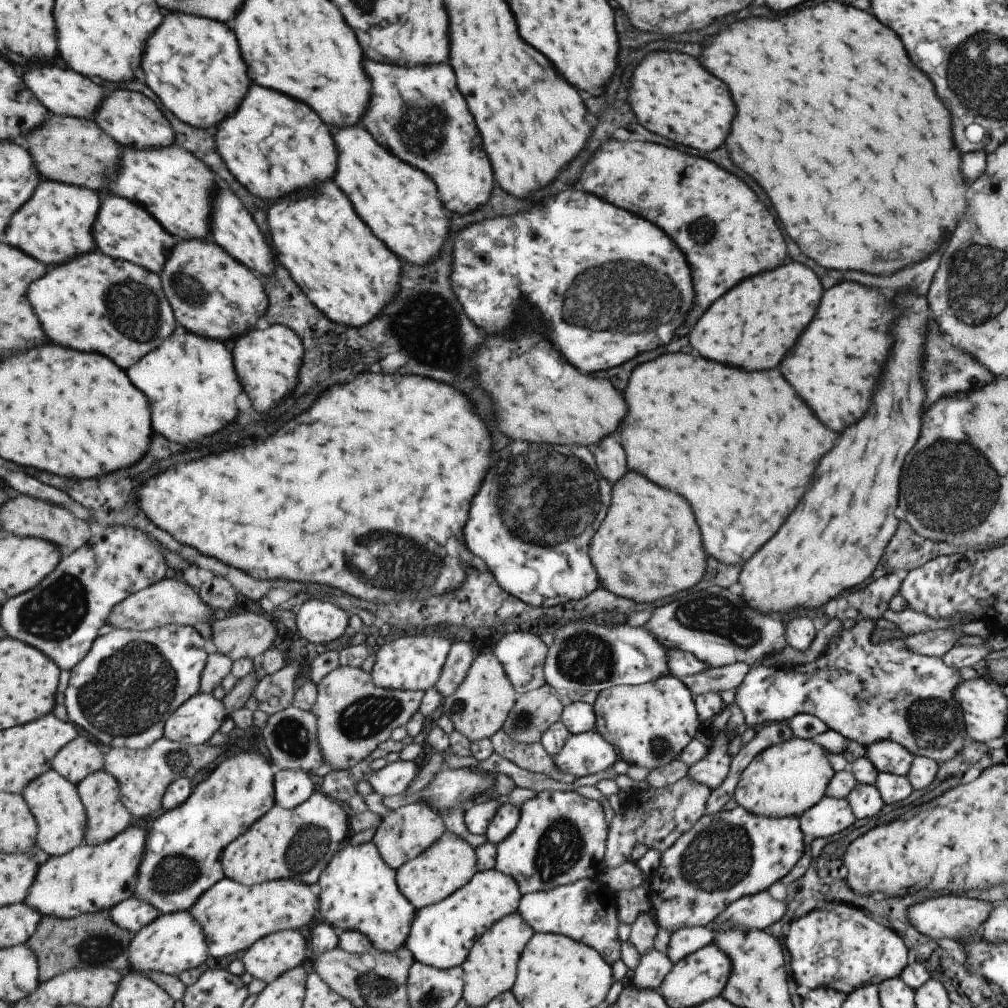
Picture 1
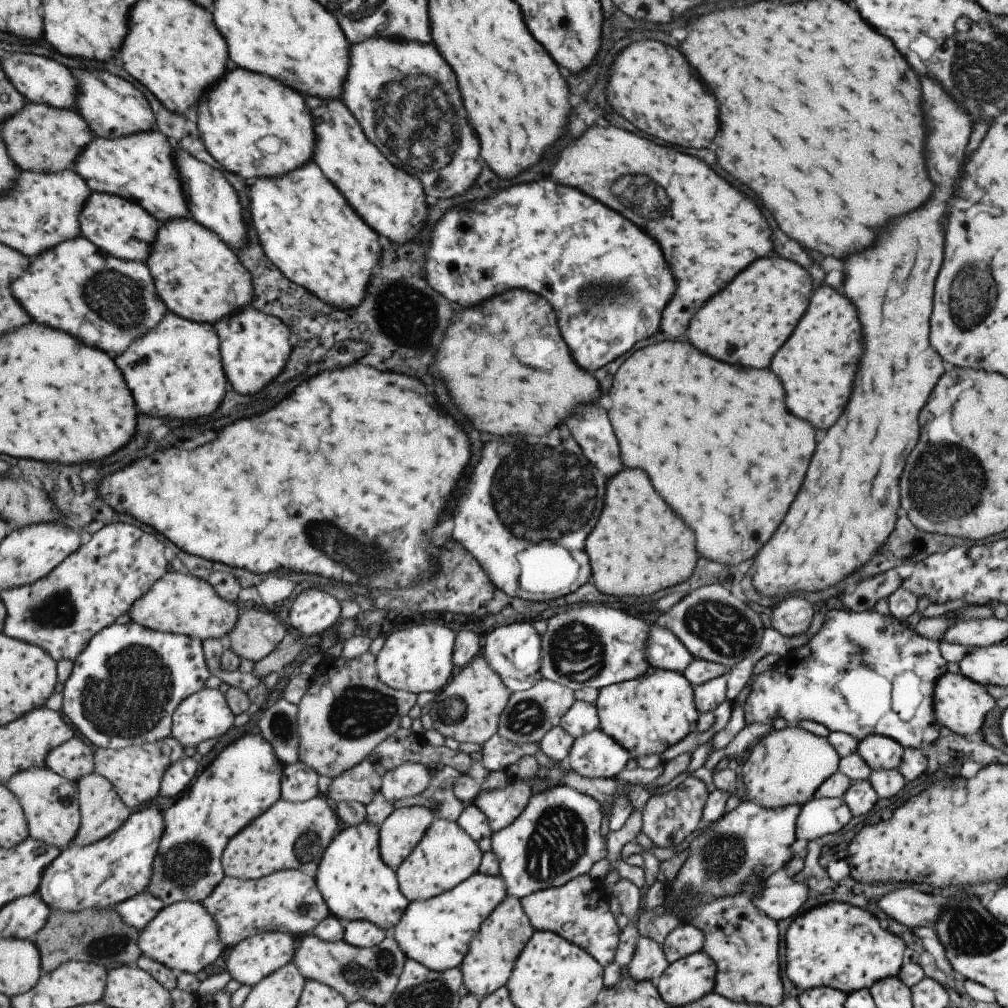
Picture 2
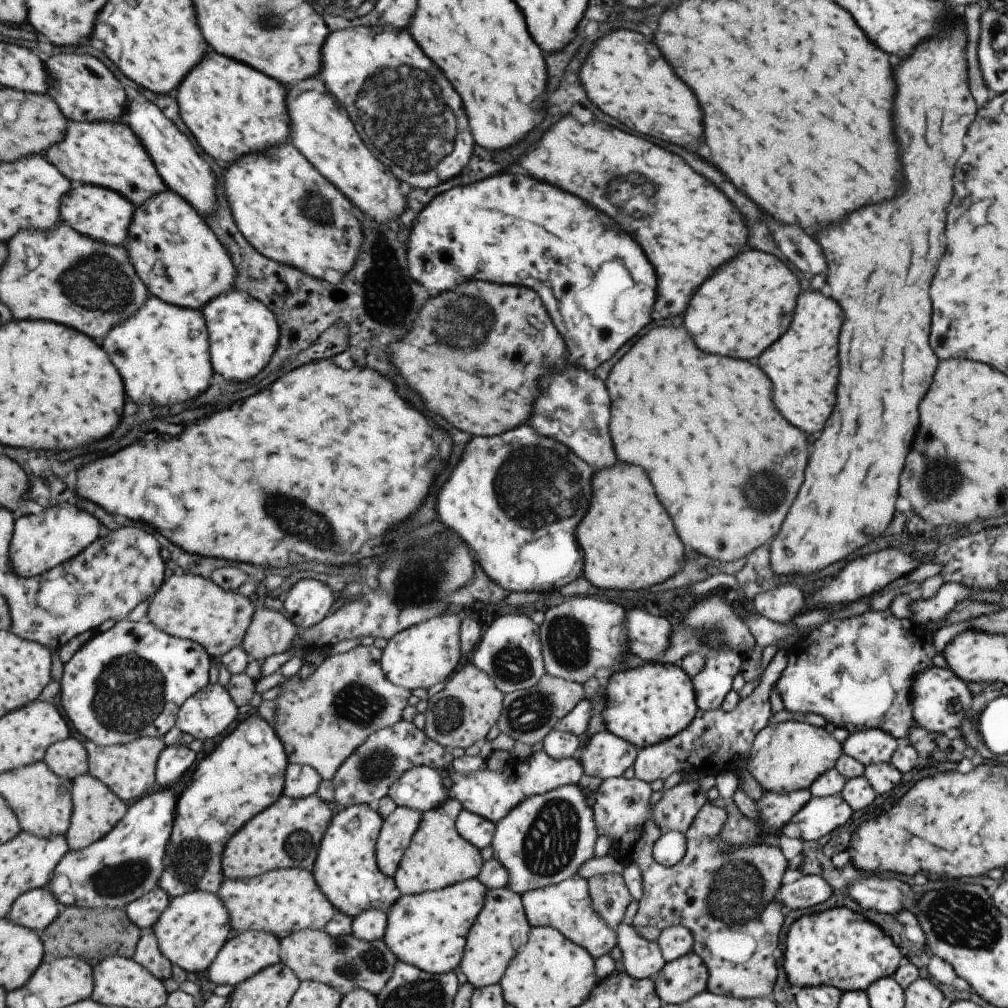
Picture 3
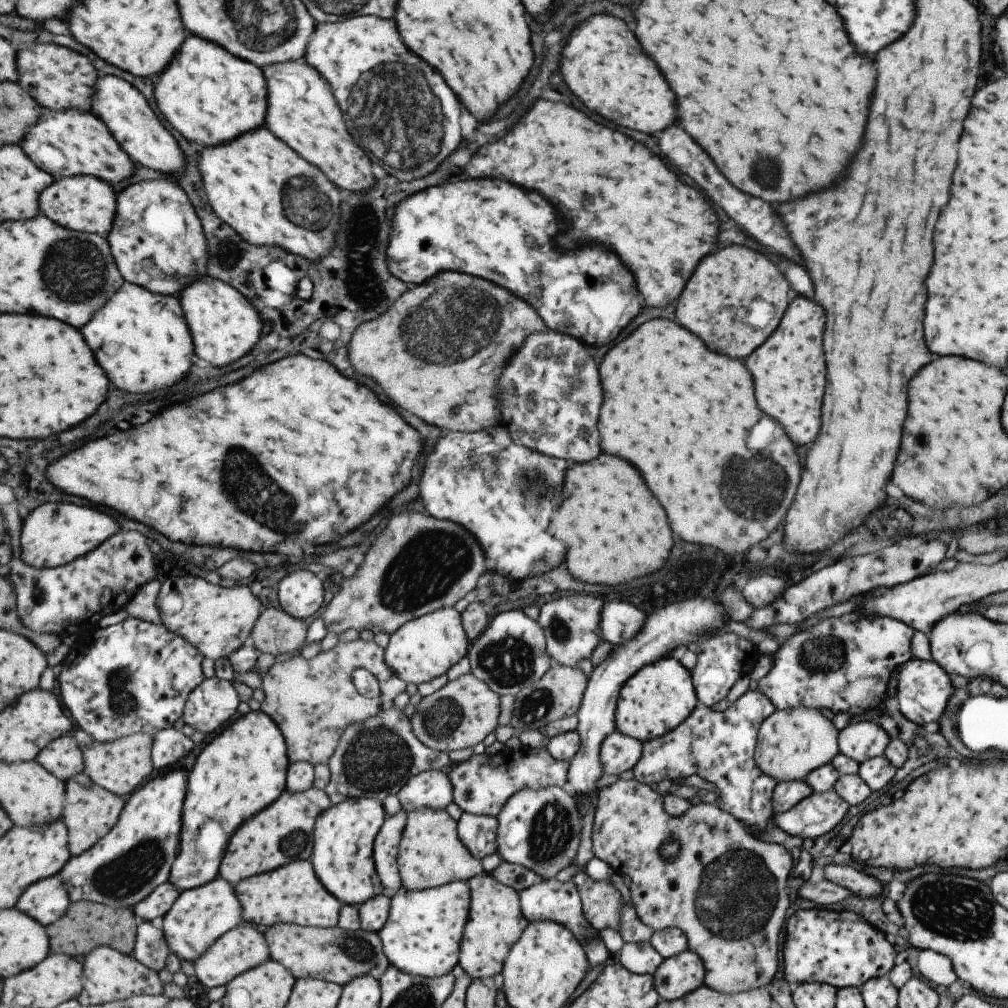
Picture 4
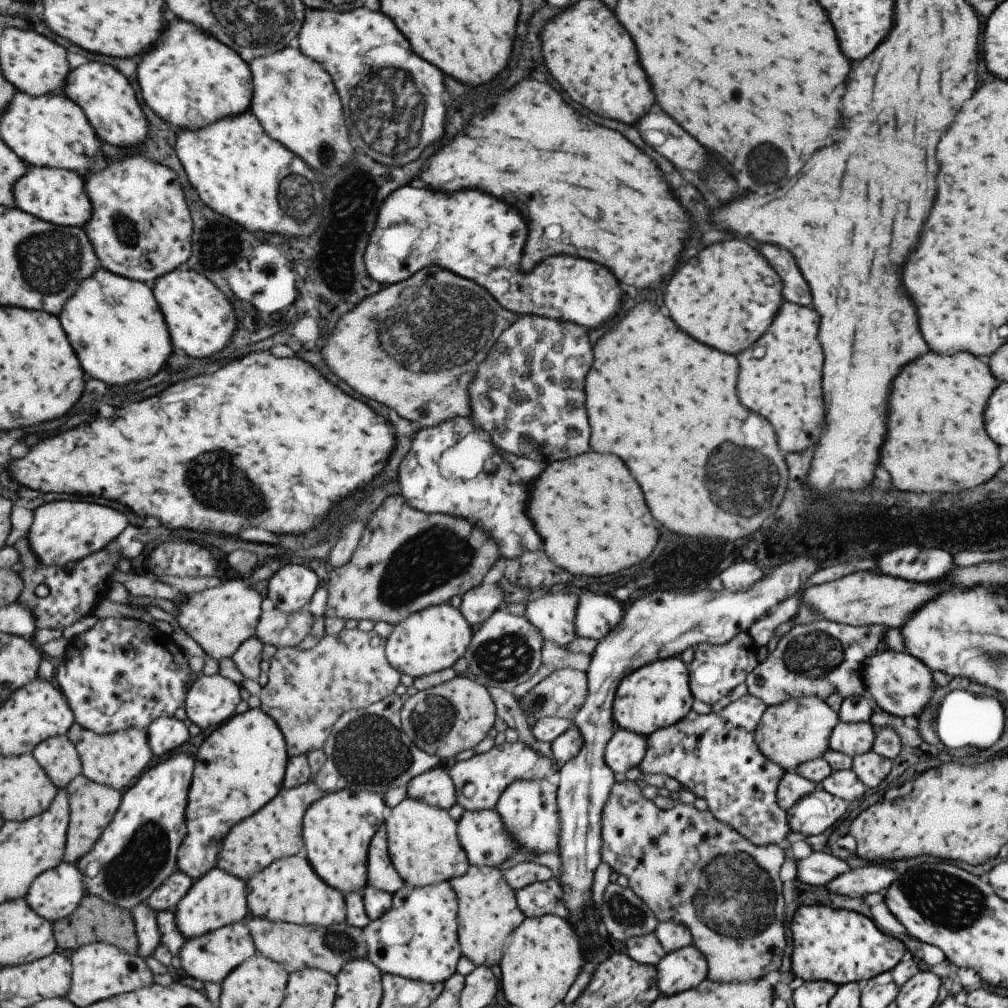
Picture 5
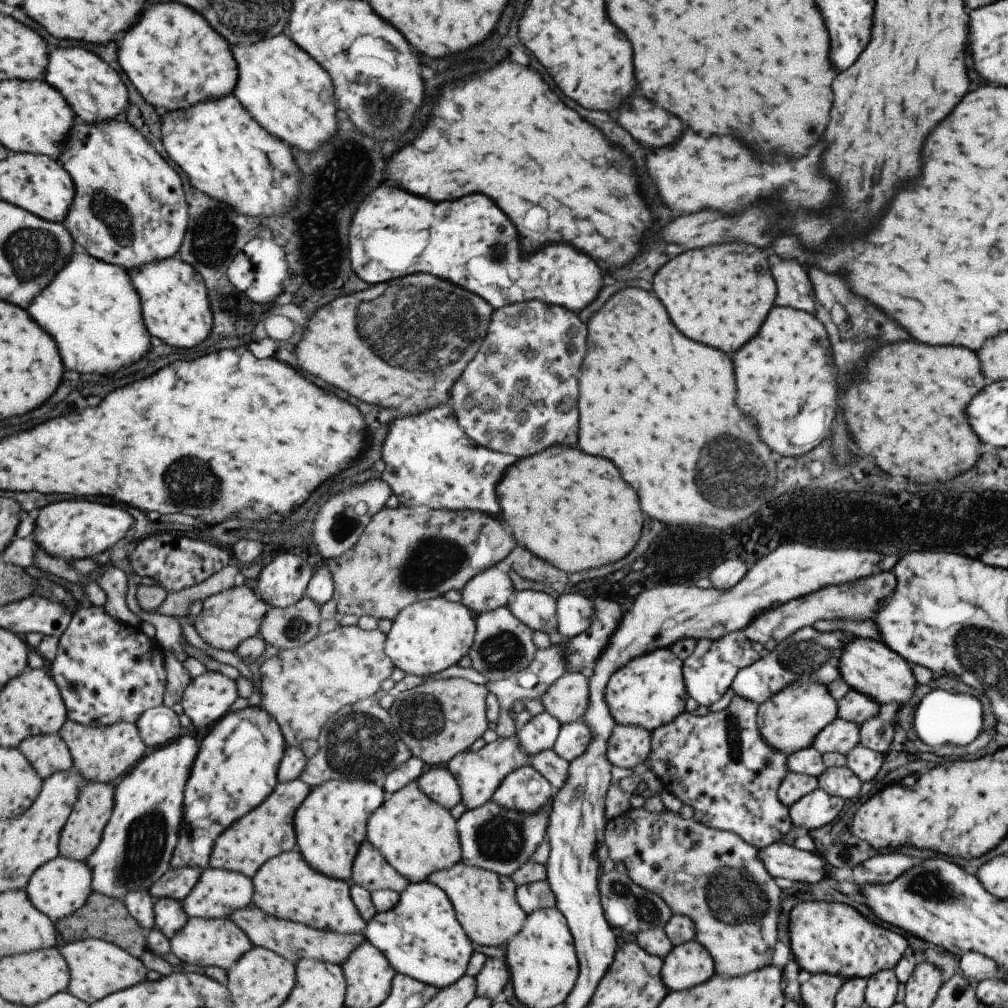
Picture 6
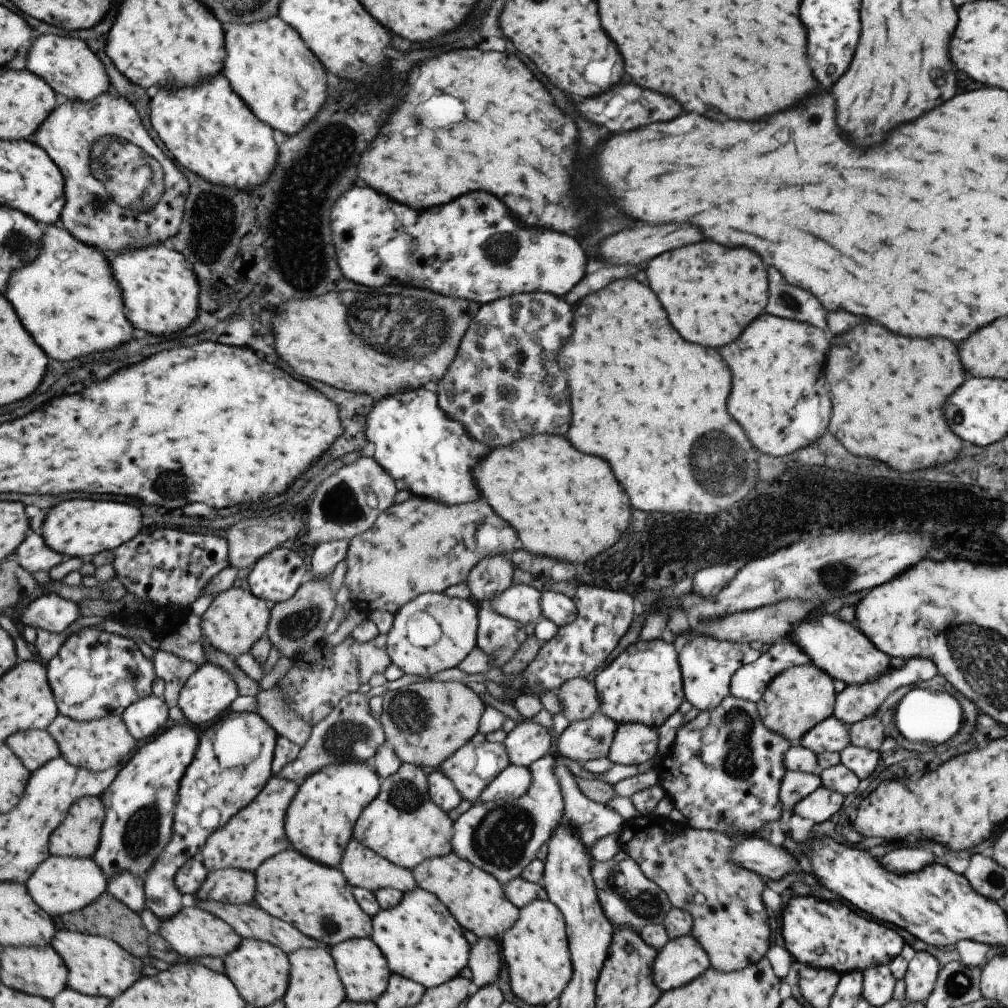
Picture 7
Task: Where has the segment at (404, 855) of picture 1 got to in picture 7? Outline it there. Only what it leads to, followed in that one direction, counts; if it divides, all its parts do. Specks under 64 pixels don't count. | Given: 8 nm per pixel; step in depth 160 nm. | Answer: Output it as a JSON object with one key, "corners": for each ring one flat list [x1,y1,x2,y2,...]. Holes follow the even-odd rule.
{"corners":[[355,838,348,844,340,869,354,887,363,887,374,893,389,887,408,893,419,886,411,869,393,864,393,861,382,857,380,853,366,847,365,844]]}

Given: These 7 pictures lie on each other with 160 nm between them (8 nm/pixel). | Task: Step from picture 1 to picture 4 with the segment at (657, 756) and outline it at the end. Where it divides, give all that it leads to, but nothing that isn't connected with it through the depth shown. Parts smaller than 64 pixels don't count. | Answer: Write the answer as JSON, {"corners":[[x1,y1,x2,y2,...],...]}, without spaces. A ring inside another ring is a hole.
{"corners":[[665,656,641,667,621,685,614,710,614,725,617,732,642,743,675,728,697,704,690,672,673,657]]}

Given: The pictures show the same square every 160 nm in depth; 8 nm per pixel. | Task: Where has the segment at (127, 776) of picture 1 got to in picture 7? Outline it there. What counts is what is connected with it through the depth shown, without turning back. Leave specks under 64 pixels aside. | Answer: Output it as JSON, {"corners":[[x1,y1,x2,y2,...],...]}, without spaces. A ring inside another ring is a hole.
{"corners":[[59,715,48,728,60,744,62,756,69,764,79,769,89,769,95,773,123,766,137,750,141,742,132,735,124,717,110,716,92,721,75,720,65,715]]}

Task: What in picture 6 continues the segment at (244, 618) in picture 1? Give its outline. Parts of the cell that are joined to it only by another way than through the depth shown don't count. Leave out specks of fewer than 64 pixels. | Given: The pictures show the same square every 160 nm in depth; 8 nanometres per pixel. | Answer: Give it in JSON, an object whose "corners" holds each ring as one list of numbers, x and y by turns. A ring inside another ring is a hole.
{"corners":[[305,596,286,609,270,607,259,635,280,651,298,649,319,635,321,621,320,605]]}

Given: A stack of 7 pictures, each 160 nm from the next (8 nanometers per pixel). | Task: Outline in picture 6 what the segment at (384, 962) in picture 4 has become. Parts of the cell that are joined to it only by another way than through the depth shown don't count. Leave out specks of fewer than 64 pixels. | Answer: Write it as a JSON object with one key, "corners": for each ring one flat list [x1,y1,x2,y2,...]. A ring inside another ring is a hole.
{"corners":[[254,905,240,911,227,913,226,917,236,922,239,928,244,929,255,947,263,947,280,954,295,966,301,959,313,959,343,966,352,952,366,941,364,934,343,935,340,932,321,930,297,921,283,920,271,916]]}

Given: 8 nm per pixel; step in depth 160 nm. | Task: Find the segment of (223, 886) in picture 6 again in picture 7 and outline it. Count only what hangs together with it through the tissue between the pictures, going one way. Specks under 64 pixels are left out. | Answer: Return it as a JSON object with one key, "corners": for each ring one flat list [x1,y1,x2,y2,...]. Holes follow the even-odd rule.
{"corners":[[221,869,208,876,193,898,242,905,255,903,257,890,256,873,243,869]]}

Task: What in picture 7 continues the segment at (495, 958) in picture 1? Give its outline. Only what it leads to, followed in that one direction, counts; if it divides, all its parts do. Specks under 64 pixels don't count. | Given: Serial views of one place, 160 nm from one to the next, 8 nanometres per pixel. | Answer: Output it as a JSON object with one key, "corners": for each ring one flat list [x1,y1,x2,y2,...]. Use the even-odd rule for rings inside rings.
{"corners":[[455,852,426,860,412,871,417,884,436,894,448,905,449,910,464,929,474,933,476,937,487,936,500,940,501,936,504,936,504,933,509,931,517,921,518,909,504,896,503,886,497,878]]}

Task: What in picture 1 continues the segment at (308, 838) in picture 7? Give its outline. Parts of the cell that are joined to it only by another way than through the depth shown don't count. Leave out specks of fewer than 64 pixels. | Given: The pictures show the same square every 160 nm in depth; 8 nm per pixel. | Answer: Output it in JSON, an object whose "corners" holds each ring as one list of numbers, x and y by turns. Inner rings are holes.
{"corners":[[374,841,359,845,347,843,336,856,333,856,317,884,321,916,338,931,357,930,371,938,374,948,396,952,397,948,405,947,417,915,416,906,401,893,400,886,397,885,397,876,398,870,393,869,381,857,380,849]]}

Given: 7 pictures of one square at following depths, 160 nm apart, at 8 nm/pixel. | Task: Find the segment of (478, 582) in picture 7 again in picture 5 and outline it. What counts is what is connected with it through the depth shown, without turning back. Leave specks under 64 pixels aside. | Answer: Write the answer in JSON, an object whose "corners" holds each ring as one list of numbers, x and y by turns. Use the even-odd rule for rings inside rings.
{"corners":[[495,583,479,585,463,597,460,609,474,628,491,618,502,601,502,593]]}

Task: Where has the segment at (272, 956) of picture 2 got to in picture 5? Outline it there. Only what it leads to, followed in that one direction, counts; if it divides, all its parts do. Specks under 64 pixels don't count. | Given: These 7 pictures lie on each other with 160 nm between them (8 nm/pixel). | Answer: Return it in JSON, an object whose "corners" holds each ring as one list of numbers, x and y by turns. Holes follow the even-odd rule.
{"corners":[[247,921,230,924,202,937,187,939,179,954,181,968,195,979,222,984,240,964,259,955]]}

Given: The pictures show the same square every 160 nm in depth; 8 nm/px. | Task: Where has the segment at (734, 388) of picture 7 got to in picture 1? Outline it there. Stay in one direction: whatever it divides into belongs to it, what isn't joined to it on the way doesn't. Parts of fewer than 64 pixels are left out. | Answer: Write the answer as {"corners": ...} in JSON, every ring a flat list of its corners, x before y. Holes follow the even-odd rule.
{"corners":[[841,282,823,292,819,308,817,308,811,324,797,340,797,346,785,356,785,360,781,362,783,368,779,368,779,372,785,376,785,380,791,384,791,388,797,392,797,396,813,410,813,414,827,428,839,432,845,426,859,420,867,412,871,394,877,388,877,380,881,376,881,368,885,364,889,348,893,346,889,328,897,316,899,316,899,312,893,308,891,300,887,300,879,290,865,288,855,282]]}

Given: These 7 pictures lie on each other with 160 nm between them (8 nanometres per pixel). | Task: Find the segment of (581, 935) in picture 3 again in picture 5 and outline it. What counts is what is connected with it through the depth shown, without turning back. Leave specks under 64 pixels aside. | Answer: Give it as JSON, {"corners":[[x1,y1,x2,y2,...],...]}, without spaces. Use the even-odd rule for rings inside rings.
{"corners":[[557,878,528,884,515,893,516,903,526,917,555,914,562,919,569,918,570,914,566,911,562,899,564,892]]}

